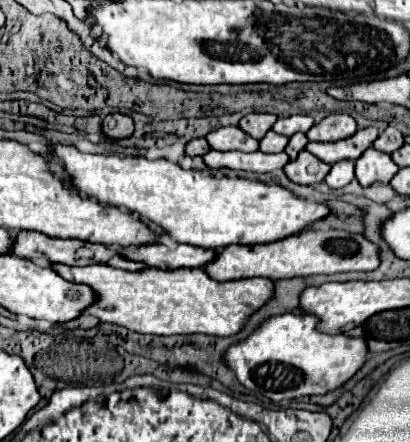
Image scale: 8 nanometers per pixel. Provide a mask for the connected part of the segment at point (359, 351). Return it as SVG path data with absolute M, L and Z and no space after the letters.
M302 312L270 316L254 332L232 344L222 360L236 374L238 382L274 402L310 394L326 394L342 386L364 364L364 338L332 336L316 330L316 318Z

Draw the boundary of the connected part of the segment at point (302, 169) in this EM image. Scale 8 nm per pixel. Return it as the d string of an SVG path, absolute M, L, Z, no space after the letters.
M302 150L296 160L288 162L284 166L284 172L292 182L312 186L326 178L326 174L330 172L330 166L324 164L322 160L318 160L316 156L312 156L308 150Z

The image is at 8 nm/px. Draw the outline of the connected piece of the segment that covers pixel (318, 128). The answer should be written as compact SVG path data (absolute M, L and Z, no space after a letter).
M330 114L322 122L314 124L306 136L314 142L338 142L356 132L356 122L348 114Z

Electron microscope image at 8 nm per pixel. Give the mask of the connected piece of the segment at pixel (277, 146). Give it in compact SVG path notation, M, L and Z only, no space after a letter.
M270 130L262 140L260 140L260 150L262 152L282 152L288 144L288 138L286 136L280 136L276 134L274 130Z

